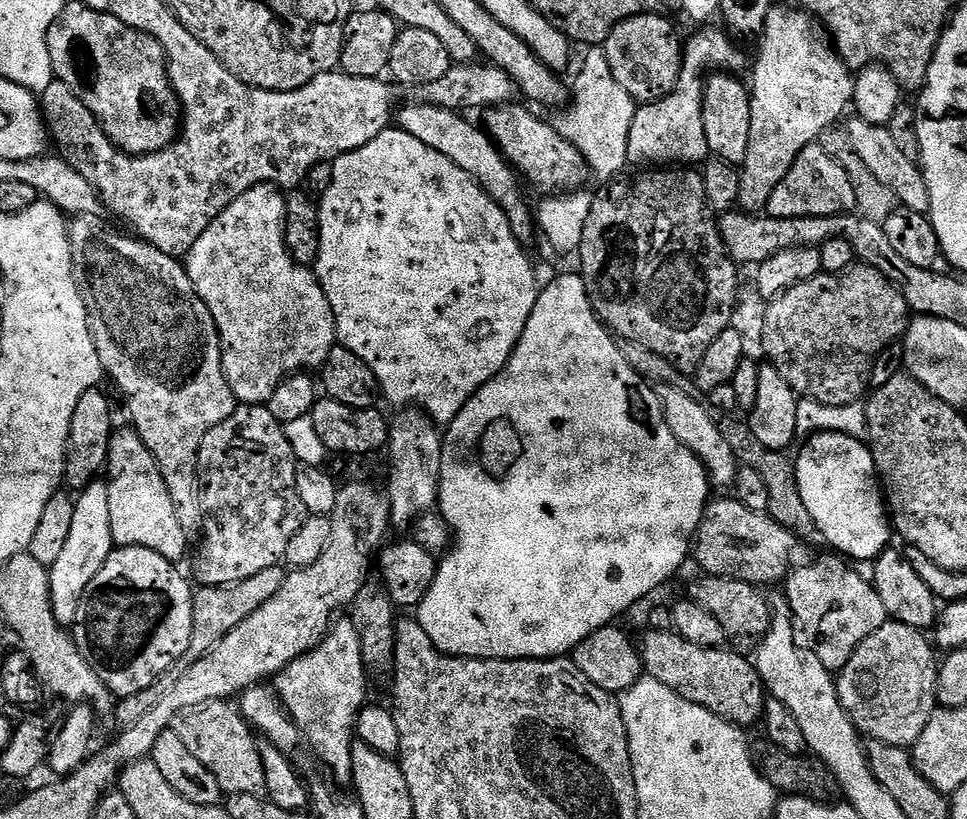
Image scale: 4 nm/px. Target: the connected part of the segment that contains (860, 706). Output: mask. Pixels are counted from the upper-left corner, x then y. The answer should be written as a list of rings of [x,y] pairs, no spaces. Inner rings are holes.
[[[890,618],[878,626],[878,630],[874,630],[874,634],[870,634],[870,638],[858,646],[858,650],[854,650],[854,658],[850,658],[850,662],[846,662],[846,666],[835,677],[838,698],[861,737],[911,749],[918,742],[922,730],[926,730],[926,722],[930,722],[938,707],[936,691],[940,664],[938,656],[936,660],[937,649],[933,641],[929,637],[928,641],[924,636],[927,635],[921,629]]]

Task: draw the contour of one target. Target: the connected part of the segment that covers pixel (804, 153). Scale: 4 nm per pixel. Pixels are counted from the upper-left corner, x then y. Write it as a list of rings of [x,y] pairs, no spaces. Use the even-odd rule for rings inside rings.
[[[819,142],[806,146],[798,154],[790,174],[778,182],[778,190],[770,194],[767,215],[774,218],[806,218],[807,216],[842,216],[856,208],[854,186],[838,161]]]

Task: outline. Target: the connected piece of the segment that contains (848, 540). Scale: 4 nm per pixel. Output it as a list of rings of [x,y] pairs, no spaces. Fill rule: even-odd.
[[[817,432],[815,435],[809,435],[803,442],[804,449],[801,450],[800,457],[796,456],[794,460],[797,486],[801,491],[802,501],[810,510],[815,531],[819,535],[824,535],[825,542],[832,547],[829,549],[835,550],[849,561],[875,561],[876,557],[893,543],[894,529],[880,477],[876,474],[876,463],[871,448],[863,439],[856,439],[840,432]]]

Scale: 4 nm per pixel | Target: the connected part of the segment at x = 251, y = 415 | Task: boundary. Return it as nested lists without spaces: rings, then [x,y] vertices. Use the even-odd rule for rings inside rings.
[[[240,404],[206,438],[196,456],[196,473],[200,475],[200,510],[202,513],[202,541],[200,557],[196,560],[197,585],[209,588],[223,584],[237,584],[270,566],[281,563],[290,538],[302,526],[305,510],[298,498],[296,470],[298,461],[290,442],[286,442],[284,424],[270,414],[262,404]]]

